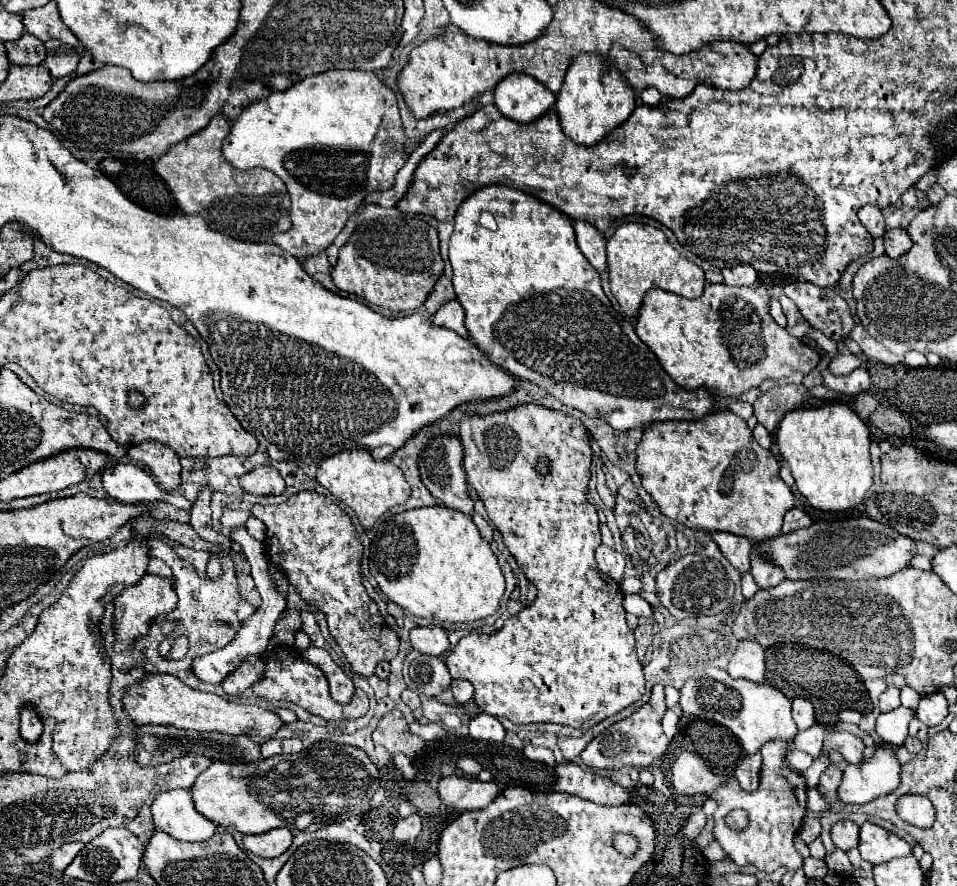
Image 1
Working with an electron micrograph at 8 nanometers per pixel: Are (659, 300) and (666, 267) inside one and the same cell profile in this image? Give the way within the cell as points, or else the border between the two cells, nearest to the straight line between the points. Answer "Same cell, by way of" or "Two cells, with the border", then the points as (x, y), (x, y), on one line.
Two cells, with the border (633, 318), (638, 316), (644, 295), (654, 287), (681, 295), (682, 297), (698, 298), (702, 296), (707, 284)

